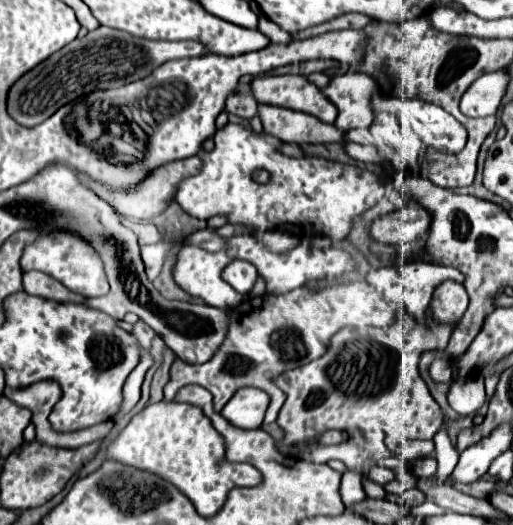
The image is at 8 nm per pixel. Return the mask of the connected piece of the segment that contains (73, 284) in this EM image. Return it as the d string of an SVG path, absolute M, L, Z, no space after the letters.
M70 233L42 235L42 239L34 241L30 247L24 249L20 265L22 265L22 271L32 271L32 269L42 271L64 283L70 291L80 293L84 297L102 297L108 293L108 281L106 281L98 253L86 241Z

